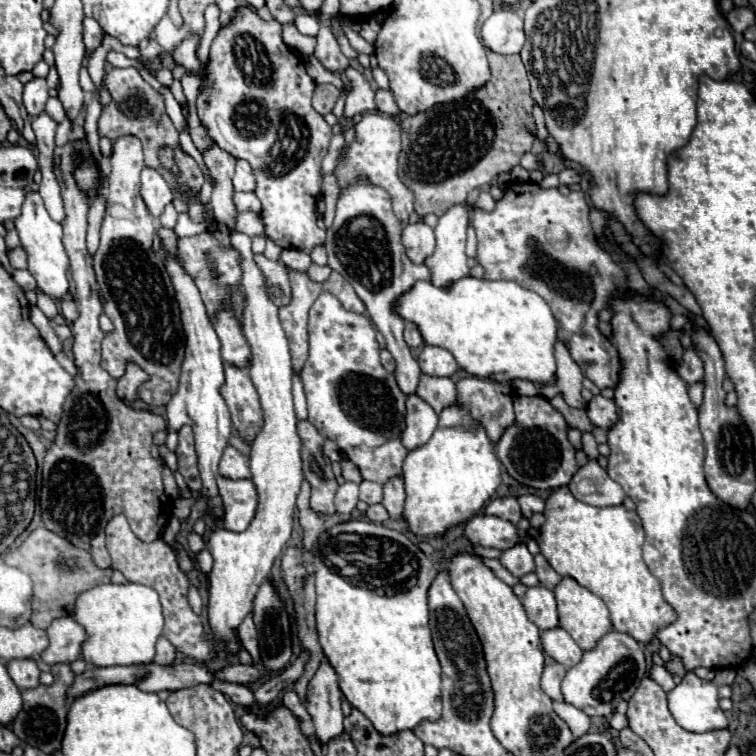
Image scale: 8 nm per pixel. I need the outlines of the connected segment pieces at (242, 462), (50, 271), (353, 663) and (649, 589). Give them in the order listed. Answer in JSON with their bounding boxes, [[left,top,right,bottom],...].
[[220,446,250,478],[14,190,68,298],[314,520,442,736],[538,486,676,642]]

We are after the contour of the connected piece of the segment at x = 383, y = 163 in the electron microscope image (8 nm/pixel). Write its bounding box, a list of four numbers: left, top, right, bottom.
[332,112,414,222]

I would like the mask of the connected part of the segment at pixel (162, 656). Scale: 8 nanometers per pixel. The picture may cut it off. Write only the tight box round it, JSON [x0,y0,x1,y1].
[154,636,176,664]

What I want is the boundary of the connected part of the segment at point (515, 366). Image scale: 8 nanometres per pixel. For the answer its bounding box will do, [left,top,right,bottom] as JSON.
[396,276,558,384]

